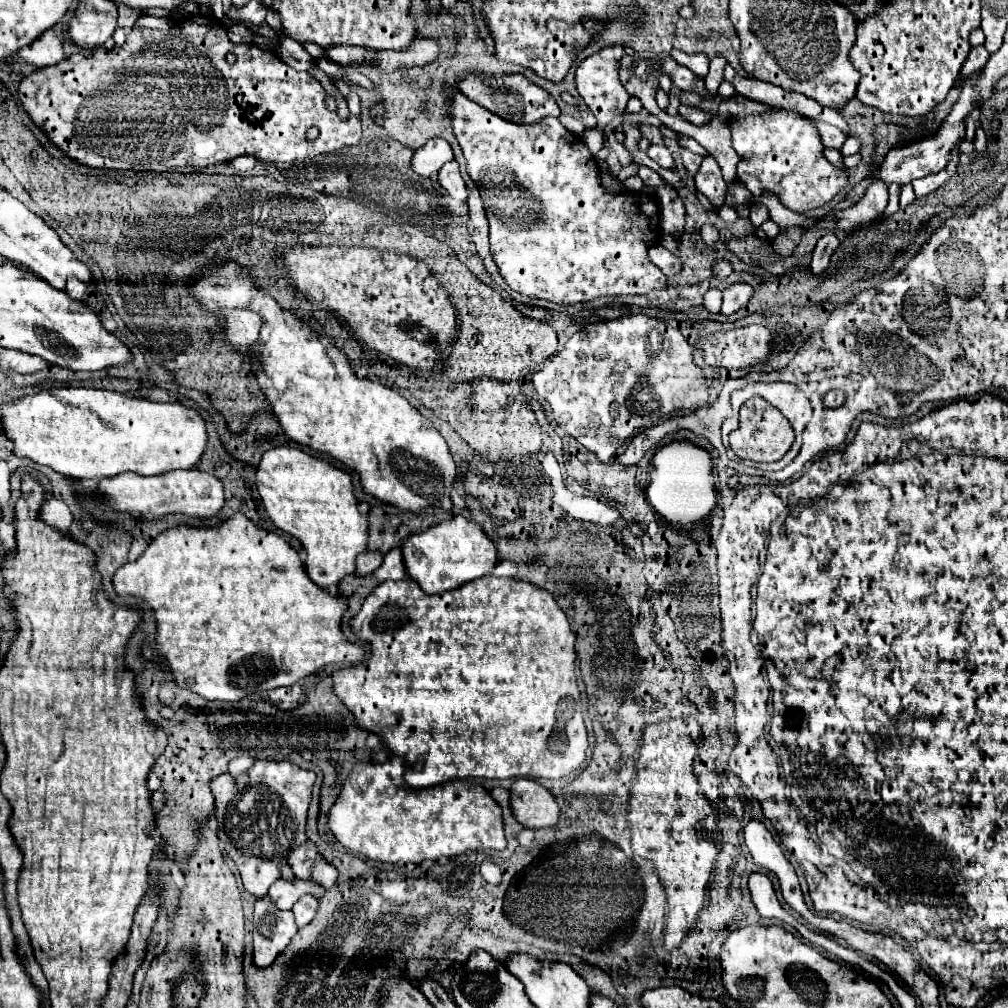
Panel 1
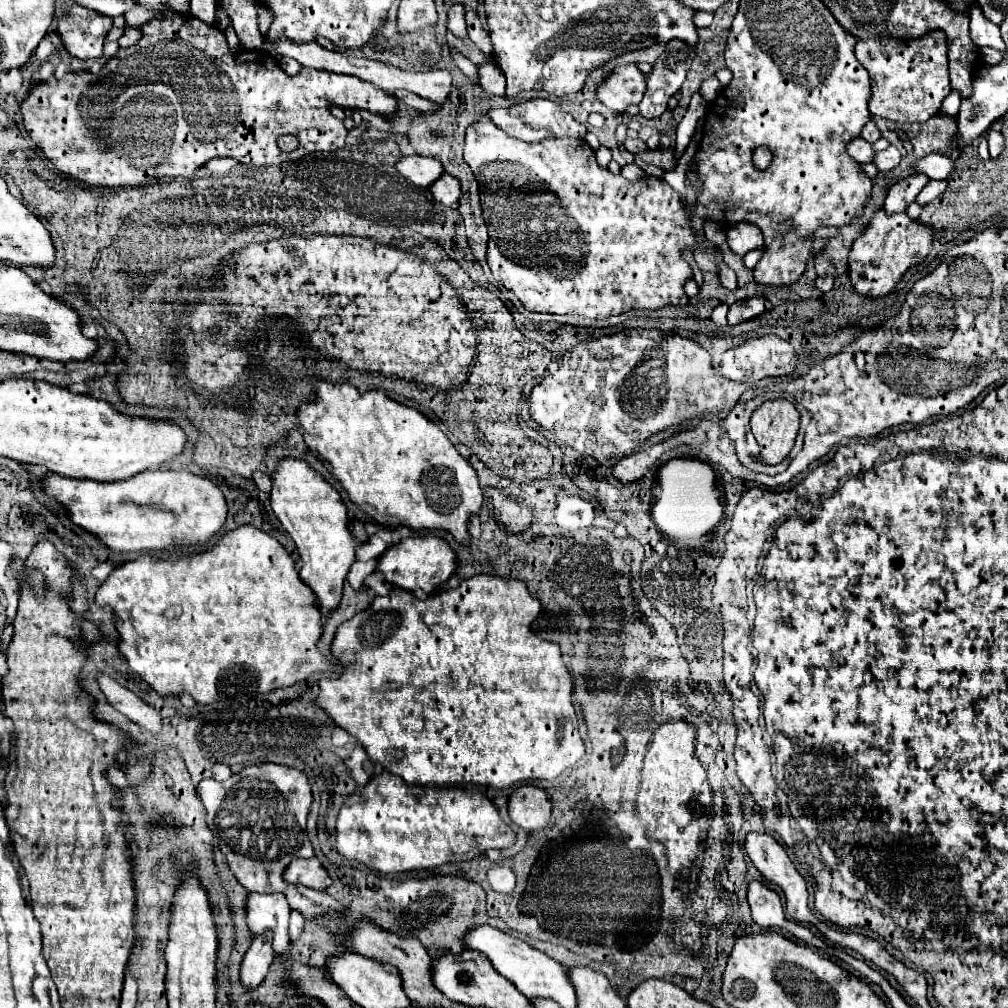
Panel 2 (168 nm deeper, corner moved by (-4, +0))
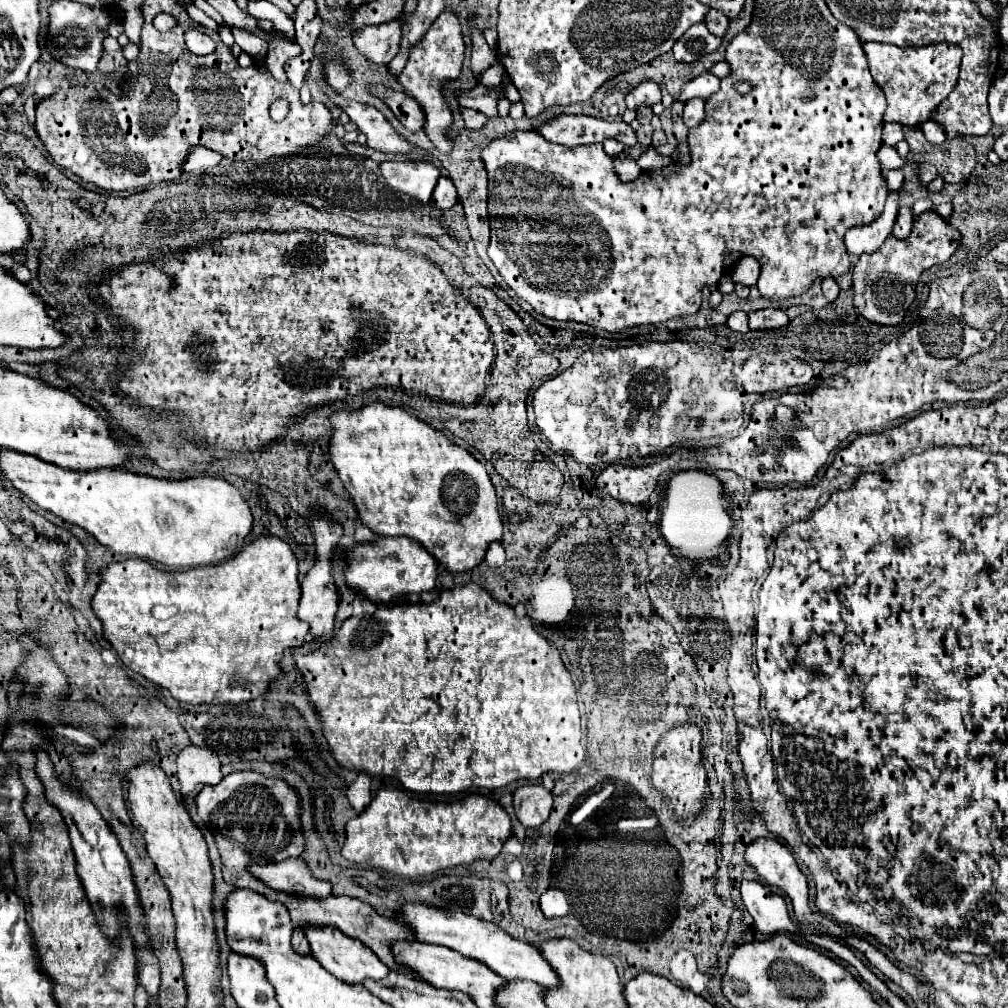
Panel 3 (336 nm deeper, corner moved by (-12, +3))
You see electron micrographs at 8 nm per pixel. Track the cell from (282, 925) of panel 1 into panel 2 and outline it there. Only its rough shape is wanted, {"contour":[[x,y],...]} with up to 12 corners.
{"contour":[[269,934],[255,938],[241,962],[241,984],[255,990],[273,962]]}

